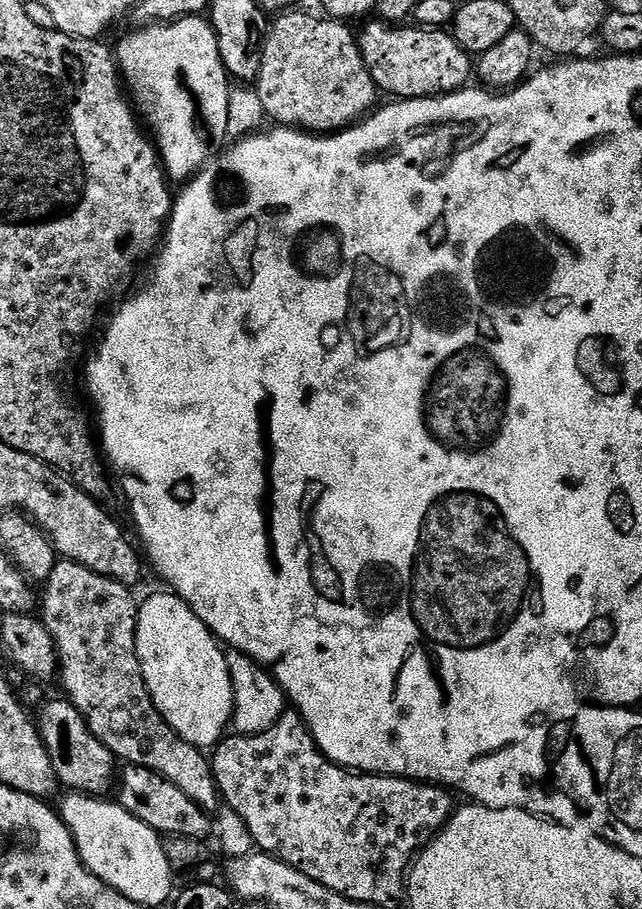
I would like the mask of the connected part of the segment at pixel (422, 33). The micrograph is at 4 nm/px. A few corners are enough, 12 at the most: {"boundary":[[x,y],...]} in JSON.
{"boundary":[[373,19],[377,89],[417,100],[469,87],[451,31]]}

